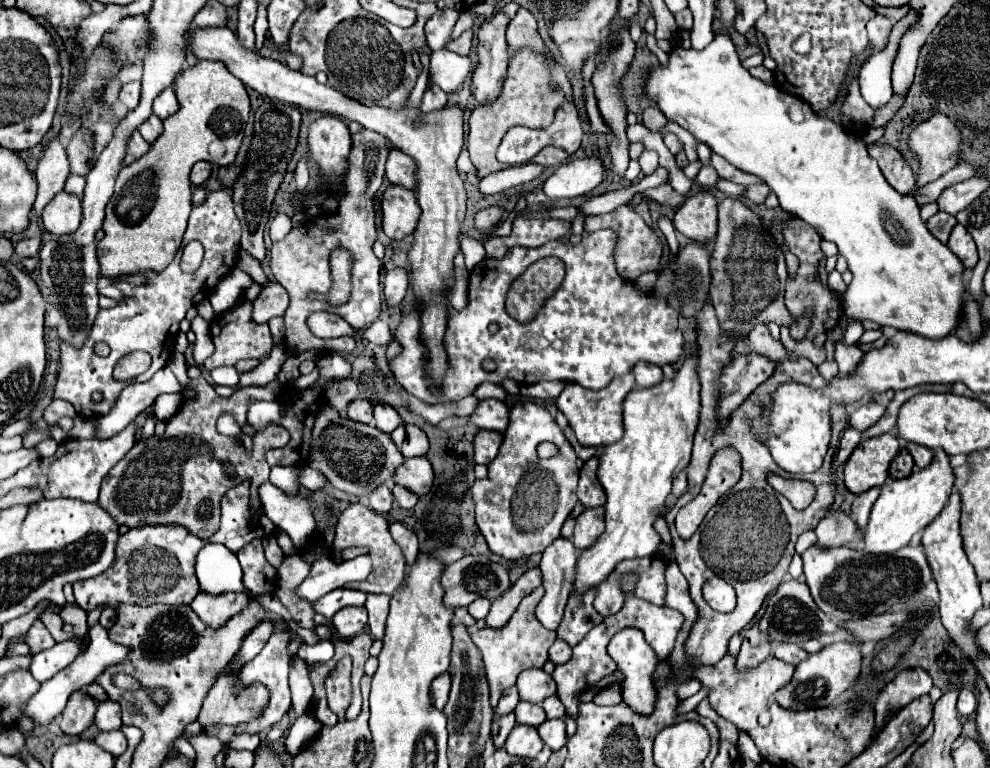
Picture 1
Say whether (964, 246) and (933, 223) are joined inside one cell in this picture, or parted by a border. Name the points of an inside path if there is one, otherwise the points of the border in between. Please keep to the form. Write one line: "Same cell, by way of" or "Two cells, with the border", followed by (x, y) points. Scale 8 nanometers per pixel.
Two cells, with the border (947, 245), (949, 236), (951, 235), (953, 228), (958, 223)

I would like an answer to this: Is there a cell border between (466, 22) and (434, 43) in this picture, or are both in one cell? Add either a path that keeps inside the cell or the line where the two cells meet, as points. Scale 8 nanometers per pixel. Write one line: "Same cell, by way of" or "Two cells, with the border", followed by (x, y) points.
Two cells, with the border (448, 43), (453, 28), (455, 27), (456, 22), (458, 22), (458, 19), (460, 19), (461, 12)

